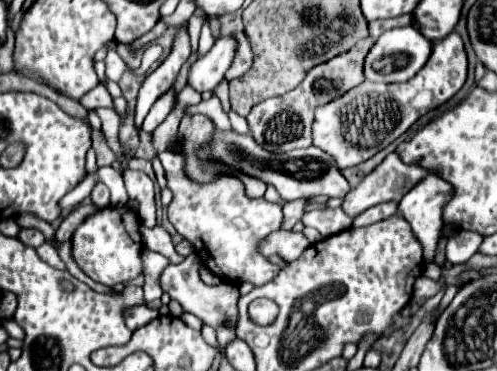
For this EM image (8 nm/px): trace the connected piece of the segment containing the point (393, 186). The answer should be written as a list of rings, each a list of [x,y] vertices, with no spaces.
[[[389,154],[371,174],[363,178],[363,182],[353,188],[345,196],[343,210],[347,216],[355,218],[359,212],[365,212],[367,208],[395,200],[399,202],[419,178],[433,176],[435,170],[423,170],[423,166],[417,164],[405,164],[399,154]]]

